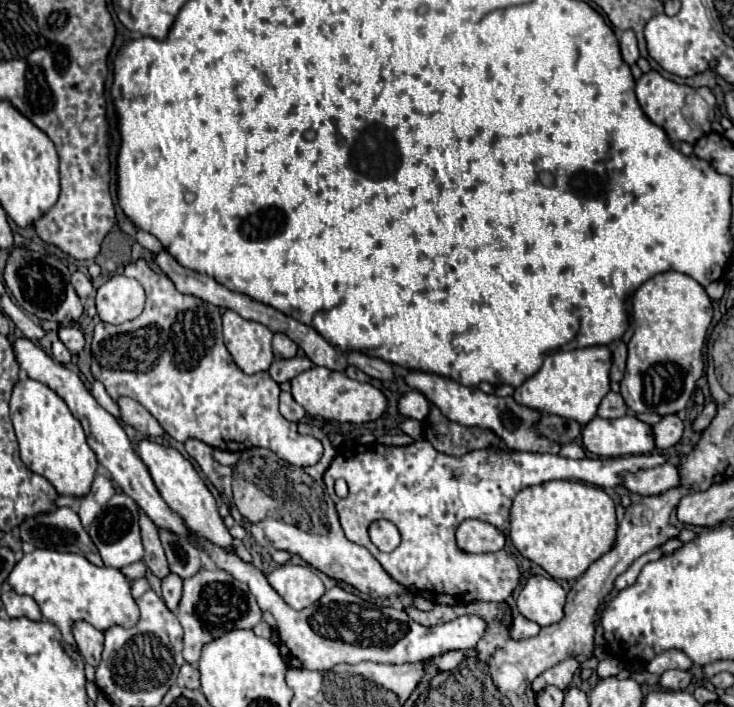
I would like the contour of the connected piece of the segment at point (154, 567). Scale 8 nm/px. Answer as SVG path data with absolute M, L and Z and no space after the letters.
M141 513L139 519L141 525L141 537L143 537L143 547L145 547L145 557L143 563L147 565L147 569L151 569L151 573L159 579L165 579L169 575L169 567L167 567L167 559L157 535L157 525L151 523L151 519L147 519L147 515Z

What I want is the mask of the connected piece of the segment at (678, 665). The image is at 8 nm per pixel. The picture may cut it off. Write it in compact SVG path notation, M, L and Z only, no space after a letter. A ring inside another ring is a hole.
M679 649L663 651L663 653L655 655L647 665L647 669L651 673L657 673L657 675L661 675L667 669L689 669L689 667L691 667L691 659Z

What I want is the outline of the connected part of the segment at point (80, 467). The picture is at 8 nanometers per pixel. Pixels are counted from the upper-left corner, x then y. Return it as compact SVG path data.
M33 379L17 381L11 397L11 423L19 441L21 461L33 473L43 475L59 495L77 499L89 495L99 461L85 441L81 423L55 391Z

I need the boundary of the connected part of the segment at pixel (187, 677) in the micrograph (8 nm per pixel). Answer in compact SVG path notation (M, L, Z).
M185 663L181 667L181 673L179 673L177 683L181 687L187 687L187 689L199 689L199 669L197 669L197 665Z

